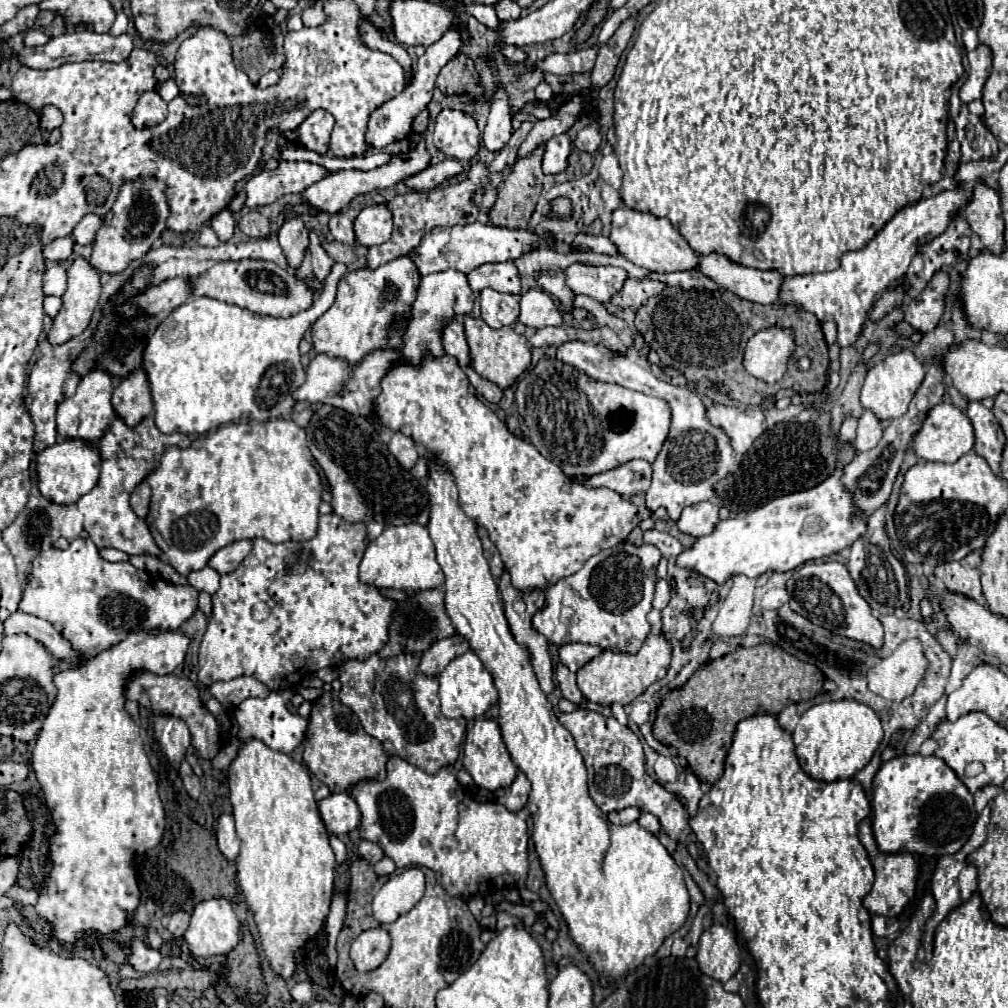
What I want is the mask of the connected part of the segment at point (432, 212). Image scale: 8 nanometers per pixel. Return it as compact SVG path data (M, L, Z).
M472 162L470 170L468 170L468 176L464 180L460 180L458 184L438 186L438 188L428 190L428 192L406 192L406 194L394 196L388 202L388 208L394 214L394 232L392 232L388 242L368 248L368 256L366 256L368 266L376 268L376 266L382 266L384 262L390 262L392 258L410 254L420 244L424 234L430 232L436 226L458 226L458 224L464 226L464 224L476 222L480 210L478 210L478 204L472 200L472 196L474 194L484 194L490 188L492 188L492 184L490 184L488 164Z

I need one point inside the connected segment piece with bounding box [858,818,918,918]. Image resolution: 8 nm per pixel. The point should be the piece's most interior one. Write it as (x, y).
(895, 873)

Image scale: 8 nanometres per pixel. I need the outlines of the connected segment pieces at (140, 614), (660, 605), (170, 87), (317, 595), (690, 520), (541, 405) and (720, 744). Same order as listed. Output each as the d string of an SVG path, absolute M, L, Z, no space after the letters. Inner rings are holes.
M76 538L66 550L50 548L40 552L32 562L32 574L24 588L20 610L42 620L52 622L60 634L70 640L72 648L84 652L86 656L96 656L104 650L120 644L130 632L168 628L176 630L184 620L188 620L198 608L198 590L188 586L174 586L164 580L152 580L146 570L136 570L130 562L106 562L100 558L98 548L90 538Z
M666 580L656 582L656 594L654 594L654 608L664 610L670 602L670 586Z
M170 78L170 80L166 80L164 84L162 84L162 88L158 90L158 94L166 100L166 102L170 102L170 100L174 100L176 96L178 96L178 86L176 86L176 82Z
M334 512L320 516L318 534L308 542L272 544L254 538L252 552L234 572L222 574L220 590L212 596L212 616L200 644L198 680L210 686L238 676L254 676L270 690L290 690L320 668L340 666L346 660L366 660L376 654L388 642L388 628L398 602L382 596L376 586L358 580L358 566L368 542L364 522L344 522Z
M700 502L700 504L684 508L680 522L676 522L676 524L678 524L680 532L700 538L700 536L712 534L718 522L720 522L718 506L712 502Z
M542 358L520 376L516 402L532 446L576 480L608 472L634 458L654 462L668 436L672 416L662 398L592 380L556 358Z
M768 642L754 648L738 648L698 668L684 686L670 690L656 710L652 732L658 742L676 748L678 754L686 758L700 782L714 784L722 778L724 758L730 750L736 724L742 718L760 712L780 714L794 702L812 700L822 690L822 682L824 674L820 674L816 666L792 658L792 654L776 644Z

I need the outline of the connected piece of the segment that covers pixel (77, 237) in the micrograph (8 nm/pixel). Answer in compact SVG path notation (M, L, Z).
M86 214L86 216L76 224L76 228L72 230L74 242L78 242L80 246L92 244L94 238L96 238L96 232L98 232L98 228L100 228L100 224L102 224L100 216L96 216L96 214Z

